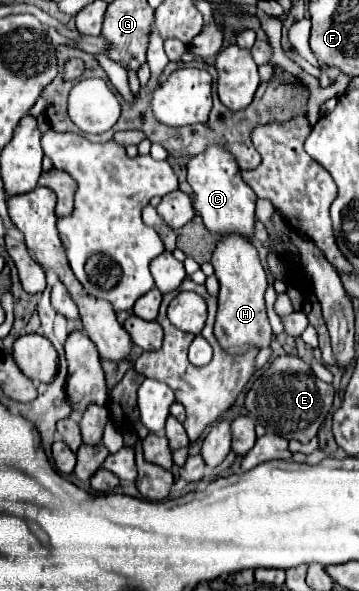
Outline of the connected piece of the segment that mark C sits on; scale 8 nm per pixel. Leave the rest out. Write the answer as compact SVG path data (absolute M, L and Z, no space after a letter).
M210 146L204 154L194 156L188 162L188 184L194 192L194 210L202 218L204 226L218 236L240 234L244 238L254 236L254 206L256 196L240 176L240 168L222 146Z

